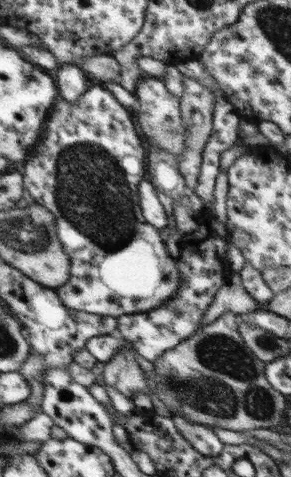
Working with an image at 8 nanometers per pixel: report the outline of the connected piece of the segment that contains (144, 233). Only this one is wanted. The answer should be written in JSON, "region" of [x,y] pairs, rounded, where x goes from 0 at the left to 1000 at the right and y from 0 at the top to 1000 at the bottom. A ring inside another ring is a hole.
{"region":[[[330,174],[299,193],[275,201],[271,216],[244,218],[206,212],[189,222],[186,235],[172,239],[168,256],[158,262],[155,289],[134,298],[100,325],[100,340],[69,356],[79,369],[79,382],[93,403],[120,417],[127,428],[162,434],[162,440],[186,449],[199,461],[196,495],[203,509],[213,512],[216,524],[244,541],[241,587],[230,595],[196,602],[189,612],[213,627],[216,642],[237,642],[251,650],[320,656],[347,662],[409,665],[426,658],[502,656],[519,648],[560,639],[567,631],[588,629],[588,623],[608,618],[615,610],[615,593],[622,593],[622,570],[608,558],[608,543],[595,541],[574,528],[570,512],[546,493],[546,480],[533,480],[498,461],[481,434],[481,415],[474,405],[478,382],[505,373],[502,367],[505,308],[491,296],[491,287],[457,249],[454,231],[440,231],[416,222],[409,214],[381,199],[361,182],[344,174]]]}

